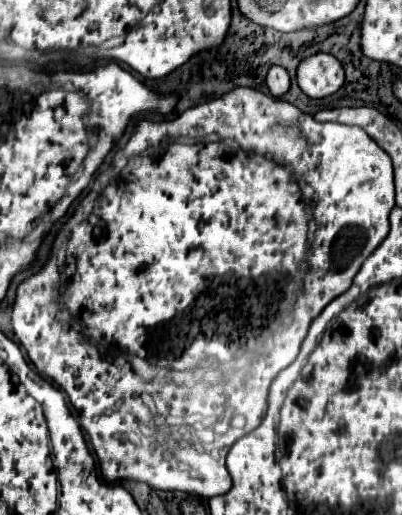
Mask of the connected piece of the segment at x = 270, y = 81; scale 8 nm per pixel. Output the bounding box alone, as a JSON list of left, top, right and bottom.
[267,66,289,98]

